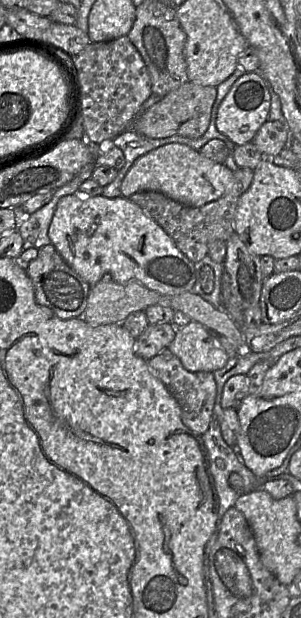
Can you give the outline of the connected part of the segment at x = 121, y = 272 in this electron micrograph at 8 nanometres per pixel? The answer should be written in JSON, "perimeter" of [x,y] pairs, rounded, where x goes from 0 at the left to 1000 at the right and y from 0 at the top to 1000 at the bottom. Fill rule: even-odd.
{"perimeter":[[[259,309],[246,314],[209,317],[186,333],[186,340],[179,343],[173,358],[163,364],[159,382],[173,395],[193,406],[193,409],[223,424],[223,427],[259,445],[266,445],[299,463],[316,461],[336,453],[369,453],[392,460],[422,460],[449,456],[542,477],[591,477],[615,472],[635,472],[654,456],[645,426],[635,424],[585,400],[568,383],[558,382],[555,377],[502,351],[485,348],[458,332],[405,317],[392,320],[352,320],[339,316],[329,317],[272,316]]]}

